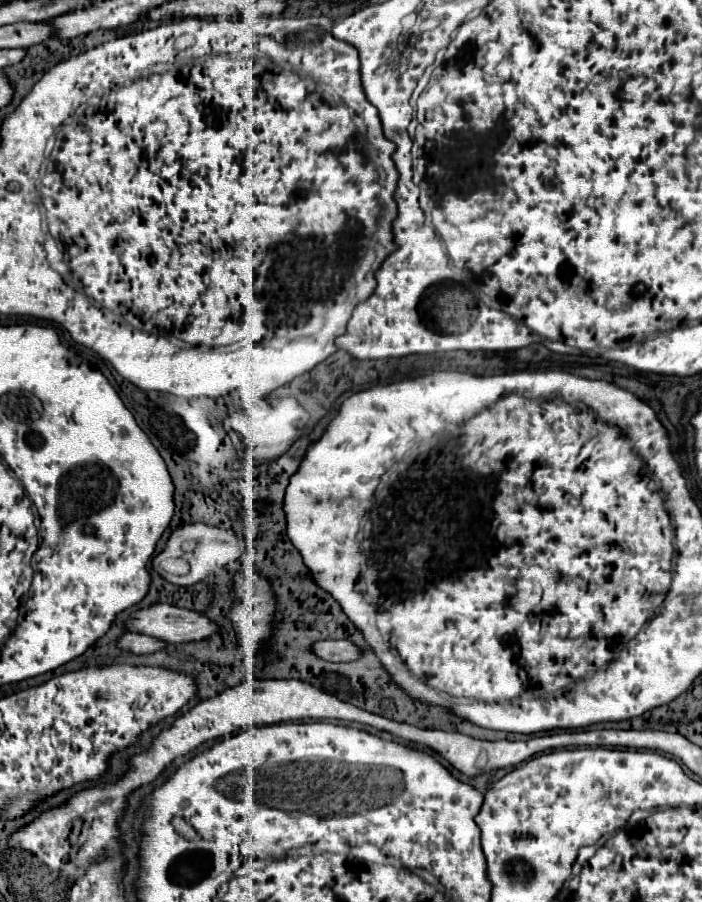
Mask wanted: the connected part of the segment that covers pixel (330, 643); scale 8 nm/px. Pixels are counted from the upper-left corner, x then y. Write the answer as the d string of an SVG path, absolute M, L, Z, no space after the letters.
M326 639L326 641L316 641L312 645L312 651L326 661L334 661L334 663L346 663L346 661L354 661L356 657L360 657L360 649L350 643L350 641L336 641L336 639Z

